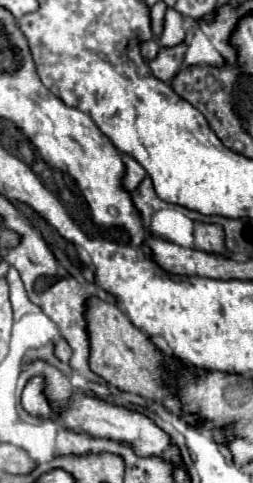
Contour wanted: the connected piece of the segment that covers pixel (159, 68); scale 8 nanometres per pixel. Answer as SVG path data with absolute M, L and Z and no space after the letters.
M188 39L174 47L174 49L160 49L158 57L150 61L150 69L152 69L152 75L164 83L170 81L170 77L174 77L174 73L178 71L178 67L182 65L182 59L184 59L184 53L188 49Z

